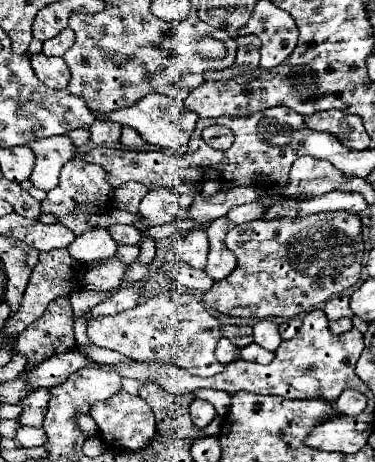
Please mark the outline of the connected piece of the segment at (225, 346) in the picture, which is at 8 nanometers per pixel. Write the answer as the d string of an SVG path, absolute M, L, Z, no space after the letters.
M221 338L219 344L217 344L217 352L215 354L217 354L217 360L223 362L223 364L233 362L235 360L235 346L233 346L233 342L229 342L227 338Z

